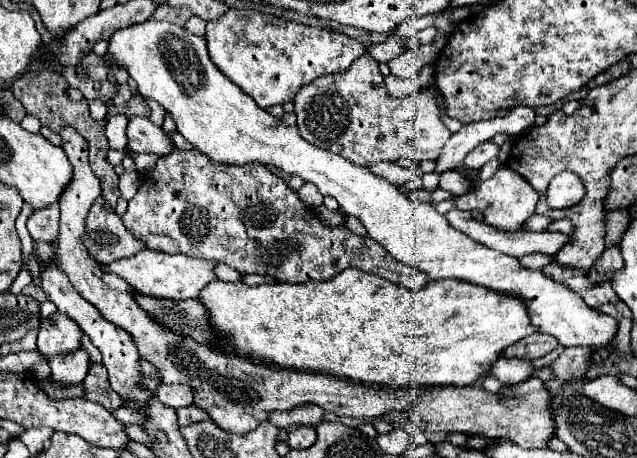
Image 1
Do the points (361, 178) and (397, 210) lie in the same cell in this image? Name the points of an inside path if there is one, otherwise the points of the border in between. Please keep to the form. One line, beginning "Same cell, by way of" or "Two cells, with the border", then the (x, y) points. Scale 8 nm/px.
Same cell, by way of (382, 206)

